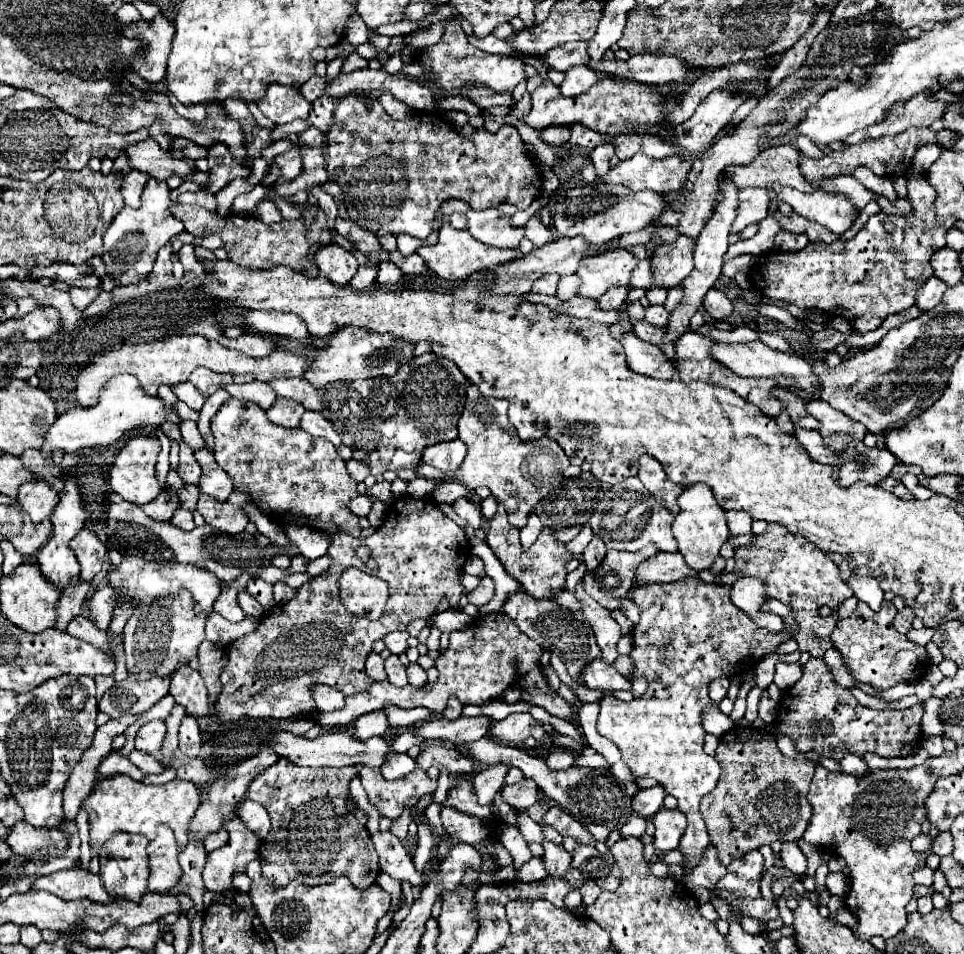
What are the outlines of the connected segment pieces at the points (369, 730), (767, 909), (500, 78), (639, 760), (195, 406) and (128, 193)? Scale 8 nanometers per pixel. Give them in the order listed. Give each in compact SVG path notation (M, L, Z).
M374 710L374 712L362 714L354 722L354 736L358 736L360 740L368 740L372 736L382 736L382 732L386 732L386 726L388 726L386 712Z
M758 850L746 852L742 858L728 866L728 874L718 882L718 896L732 906L736 922L742 916L756 918L760 922L770 922L778 918L778 908L774 902L764 900L760 894L760 878L764 870L764 858Z
M448 22L444 36L436 46L422 48L418 52L418 60L426 66L430 66L436 72L436 84L446 90L458 90L468 84L484 84L492 88L498 94L510 94L522 80L526 80L524 74L524 60L520 56L508 56L508 54L486 54L478 48L474 48L460 26L460 22Z
M684 578L670 584L650 584L630 590L630 600L640 608L640 622L630 632L632 638L632 674L630 680L646 678L648 688L640 698L631 702L623 702L613 695L600 701L598 714L598 732L614 744L622 752L624 764L630 768L634 780L652 778L666 788L678 800L678 810L686 814L688 828L680 840L678 850L684 856L684 864L688 870L696 868L702 860L704 850L708 848L708 832L700 814L700 800L704 794L714 790L720 778L720 766L712 756L704 752L704 736L706 730L702 726L702 714L708 706L716 706L708 696L710 680L718 676L738 676L750 672L764 656L772 654L778 646L774 642L782 640L782 632L774 634L770 630L758 628L746 612L736 608L730 600L732 586L728 584L708 584L698 578Z
M180 382L180 384L170 384L172 392L178 396L178 400L186 402L192 410L200 410L204 404L204 396L192 386L192 382Z
M132 170L130 174L126 174L126 178L122 182L122 188L120 188L126 206L130 206L130 208L138 208L140 206L140 194L142 194L146 182L148 182L148 176L144 172Z

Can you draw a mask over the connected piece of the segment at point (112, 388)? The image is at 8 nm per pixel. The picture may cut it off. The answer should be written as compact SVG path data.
M120 374L102 392L102 398L96 406L90 408L74 408L66 414L62 414L50 430L44 434L44 442L40 446L40 454L50 460L56 450L62 452L78 452L88 446L106 446L116 440L120 440L126 432L134 428L150 428L154 430L158 424L164 422L176 422L180 424L180 418L176 416L174 408L166 408L160 398L148 396L138 388L138 382L130 374Z

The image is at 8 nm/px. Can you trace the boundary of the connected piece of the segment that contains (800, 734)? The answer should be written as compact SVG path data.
M810 658L802 670L802 678L784 692L775 721L776 732L789 736L800 752L828 754L828 758L840 760L844 754L862 756L864 752L872 752L876 756L908 756L916 750L920 718L924 714L920 704L908 710L870 710L834 680L822 658Z

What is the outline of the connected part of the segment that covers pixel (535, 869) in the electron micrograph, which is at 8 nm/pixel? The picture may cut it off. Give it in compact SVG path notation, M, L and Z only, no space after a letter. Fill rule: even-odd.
M532 858L530 862L526 862L516 872L516 880L520 880L520 882L536 882L536 880L542 880L542 878L546 878L542 858Z

